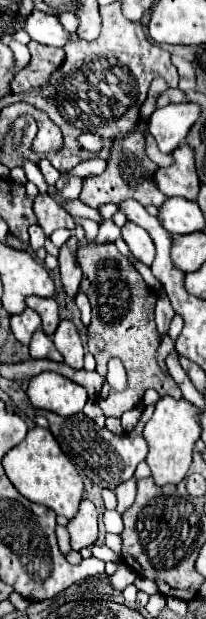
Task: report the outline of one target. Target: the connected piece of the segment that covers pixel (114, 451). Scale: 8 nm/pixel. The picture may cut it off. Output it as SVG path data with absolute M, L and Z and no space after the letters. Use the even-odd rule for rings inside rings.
M147 406L143 410L138 424L131 433L125 433L123 438L117 438L111 432L105 432L105 428L99 428L91 418L87 418L83 412L73 416L59 416L53 412L43 412L43 416L49 420L49 430L59 442L61 450L69 456L71 462L75 462L77 470L83 472L93 484L99 484L101 488L115 490L121 482L129 480L141 460L145 460L148 453L148 445L143 438L143 429L153 416L153 408ZM113 462L113 464L111 464Z

